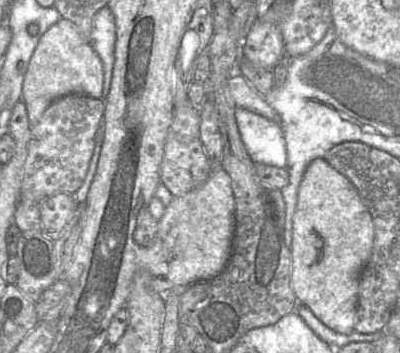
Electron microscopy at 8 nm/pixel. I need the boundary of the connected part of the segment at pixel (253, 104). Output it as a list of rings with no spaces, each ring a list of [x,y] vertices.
[[[243,75],[228,78],[227,83],[236,107],[250,110],[269,120],[277,121],[276,111],[250,85]]]

